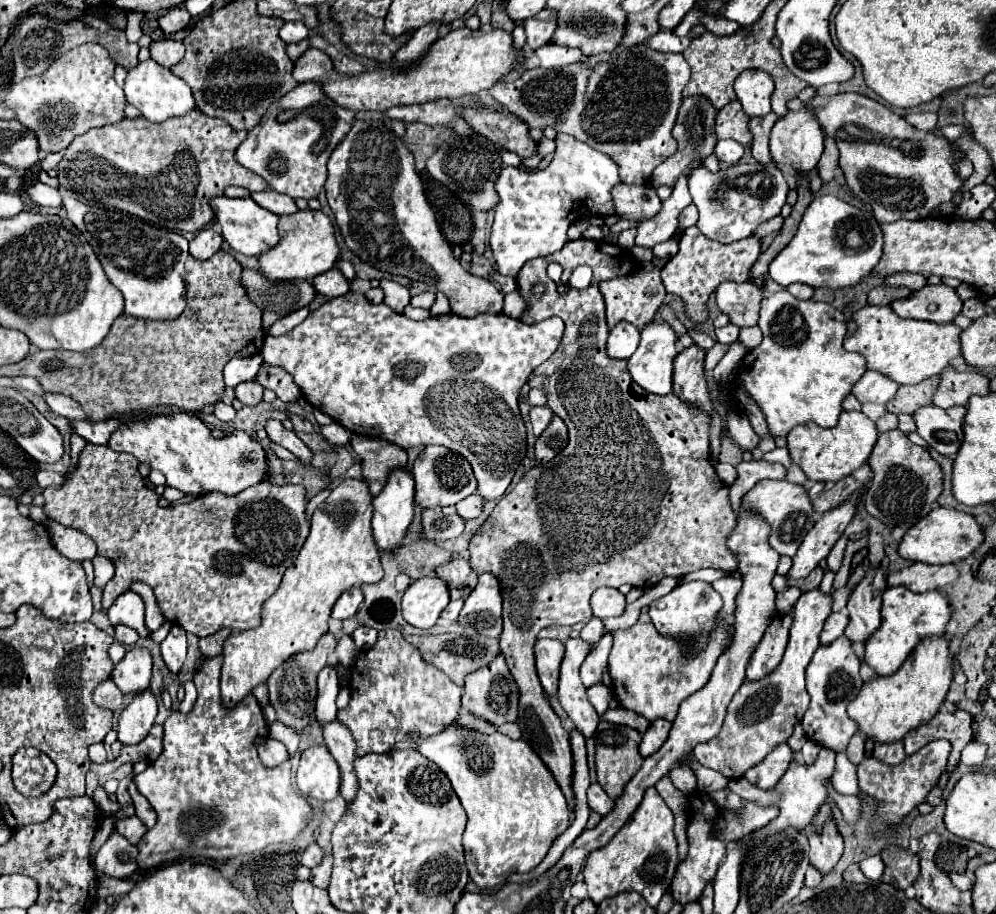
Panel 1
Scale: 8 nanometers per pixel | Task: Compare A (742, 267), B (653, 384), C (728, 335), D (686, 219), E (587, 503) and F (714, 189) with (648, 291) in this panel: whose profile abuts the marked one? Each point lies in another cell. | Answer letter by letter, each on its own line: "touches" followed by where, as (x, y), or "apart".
A: touches (662, 281)
B: touches (648, 323)
C: apart
D: apart
E: touches (603, 296)
F: apart

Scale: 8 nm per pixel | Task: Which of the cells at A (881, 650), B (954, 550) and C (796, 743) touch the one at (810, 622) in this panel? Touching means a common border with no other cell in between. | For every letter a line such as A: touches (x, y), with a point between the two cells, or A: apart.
A: apart
B: apart
C: touches (792, 731)

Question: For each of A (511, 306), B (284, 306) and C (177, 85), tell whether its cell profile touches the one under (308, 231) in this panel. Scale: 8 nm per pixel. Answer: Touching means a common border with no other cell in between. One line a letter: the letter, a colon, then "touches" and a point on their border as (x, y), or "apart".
A: apart
B: touches (282, 280)
C: apart

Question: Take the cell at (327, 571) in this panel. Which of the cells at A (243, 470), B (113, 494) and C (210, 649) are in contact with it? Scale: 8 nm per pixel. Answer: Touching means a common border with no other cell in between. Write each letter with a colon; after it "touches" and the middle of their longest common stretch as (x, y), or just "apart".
A: apart
B: touches (279, 583)
C: touches (224, 641)

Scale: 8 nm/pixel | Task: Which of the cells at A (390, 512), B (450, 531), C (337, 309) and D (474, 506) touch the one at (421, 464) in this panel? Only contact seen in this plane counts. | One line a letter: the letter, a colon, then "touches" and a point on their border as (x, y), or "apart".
A: touches (414, 484)
B: touches (433, 507)
C: touches (459, 455)
D: touches (463, 498)

